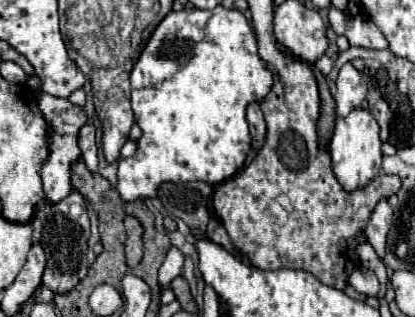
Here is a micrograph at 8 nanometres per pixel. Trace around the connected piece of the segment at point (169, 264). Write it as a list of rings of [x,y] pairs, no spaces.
[[[171,247],[171,249],[167,251],[167,257],[165,257],[165,261],[163,261],[161,269],[159,269],[159,285],[161,285],[163,289],[167,289],[167,285],[169,285],[169,281],[171,281],[173,277],[181,275],[183,259],[185,259],[185,257],[183,257],[183,253],[181,253],[177,247]]]

